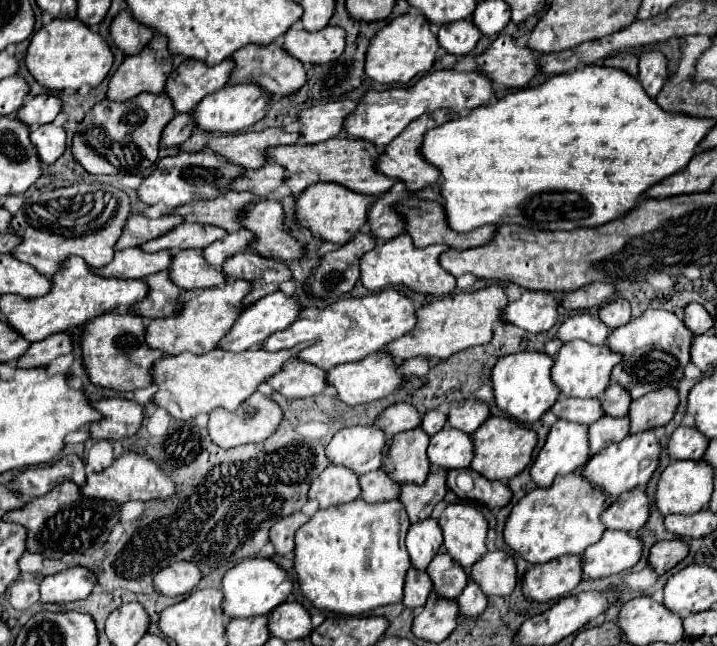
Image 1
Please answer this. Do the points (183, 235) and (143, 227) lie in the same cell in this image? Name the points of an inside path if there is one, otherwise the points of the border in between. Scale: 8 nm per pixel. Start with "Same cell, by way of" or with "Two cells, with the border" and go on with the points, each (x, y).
Two cells, with the border (141, 247), (141, 245), (161, 237), (165, 233), (169, 233), (169, 231), (172, 231), (184, 222)

